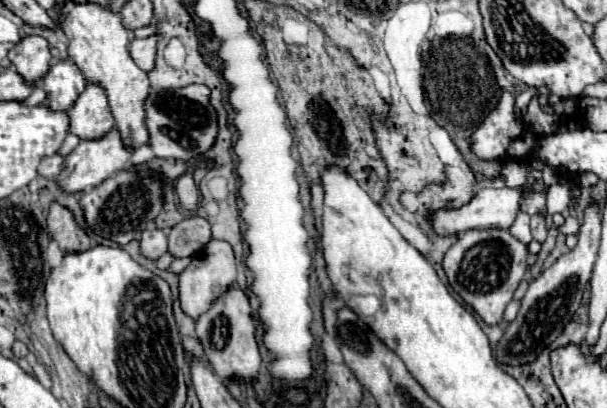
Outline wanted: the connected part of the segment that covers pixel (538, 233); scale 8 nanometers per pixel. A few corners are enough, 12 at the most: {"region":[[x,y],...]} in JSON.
{"region":[[543,214],[531,216],[531,234],[537,242],[547,240]]}

